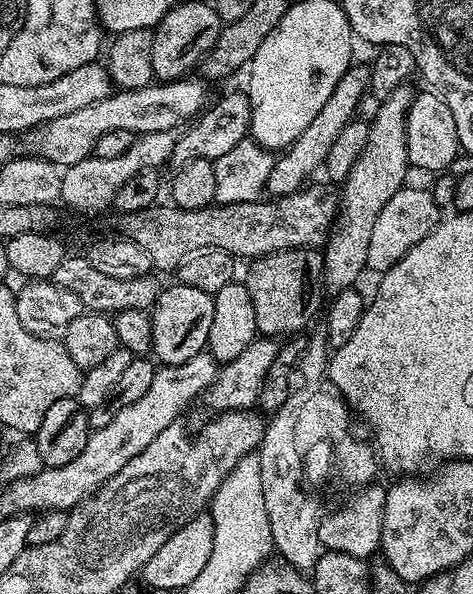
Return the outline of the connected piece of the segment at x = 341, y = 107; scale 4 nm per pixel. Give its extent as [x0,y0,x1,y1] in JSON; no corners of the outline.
[266,64,370,196]

